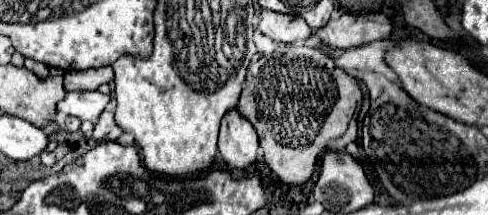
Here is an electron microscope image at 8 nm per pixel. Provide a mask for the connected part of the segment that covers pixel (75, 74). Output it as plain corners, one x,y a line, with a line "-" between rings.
98,67
98,69
86,69
86,71
66,71
64,73
64,89
98,89
102,83
112,81
112,69
110,67

